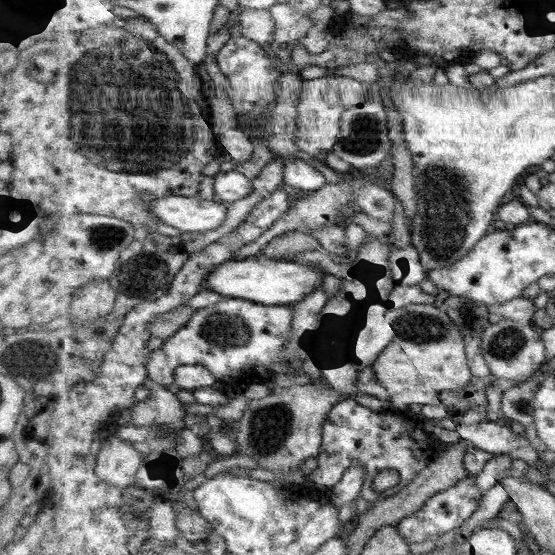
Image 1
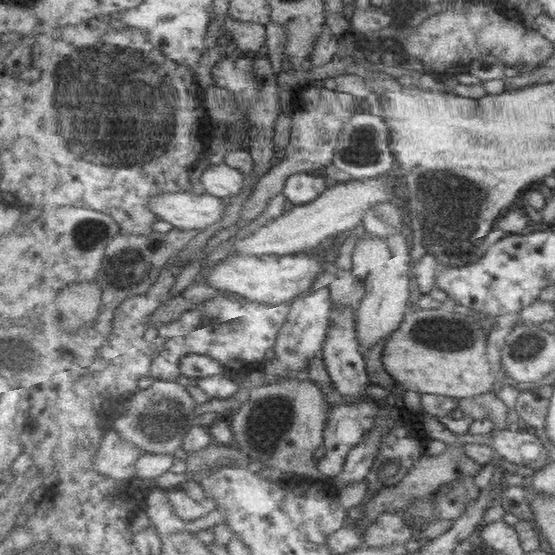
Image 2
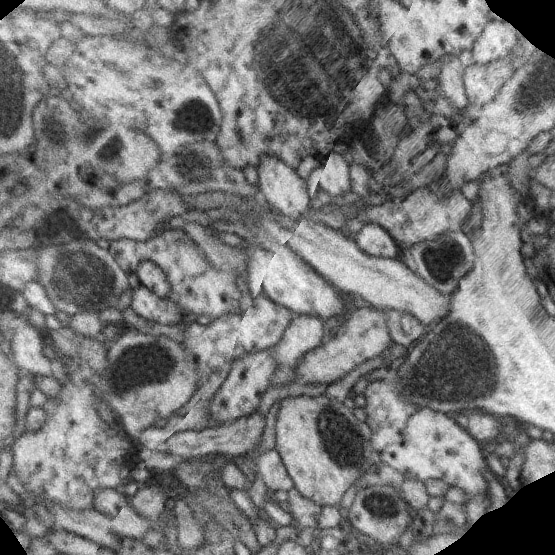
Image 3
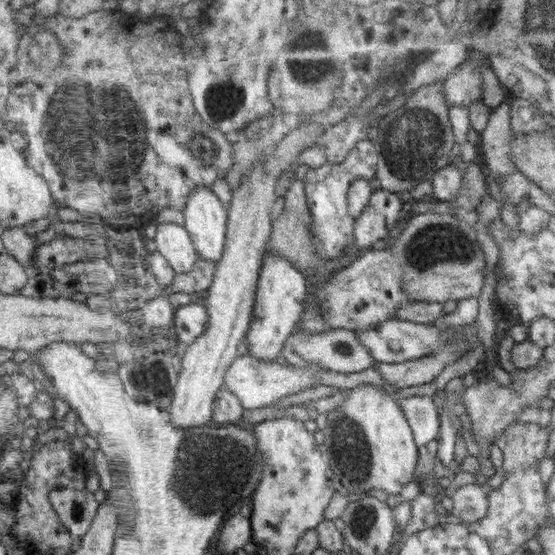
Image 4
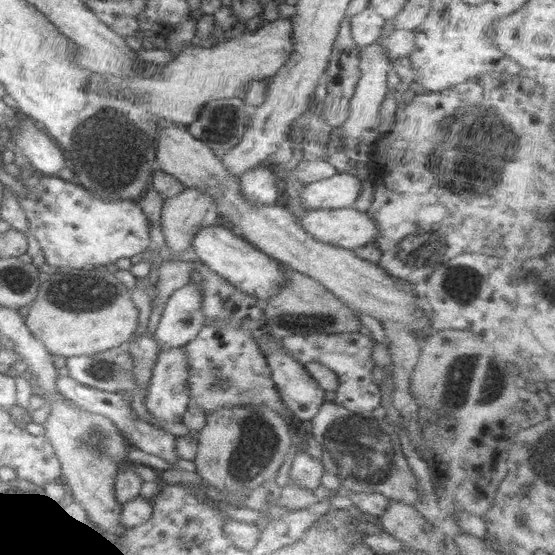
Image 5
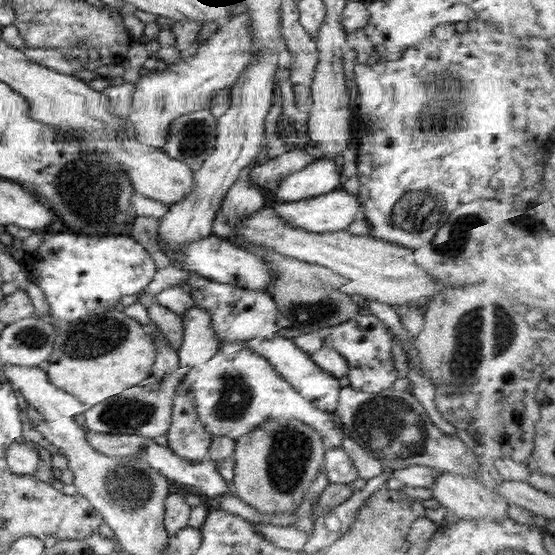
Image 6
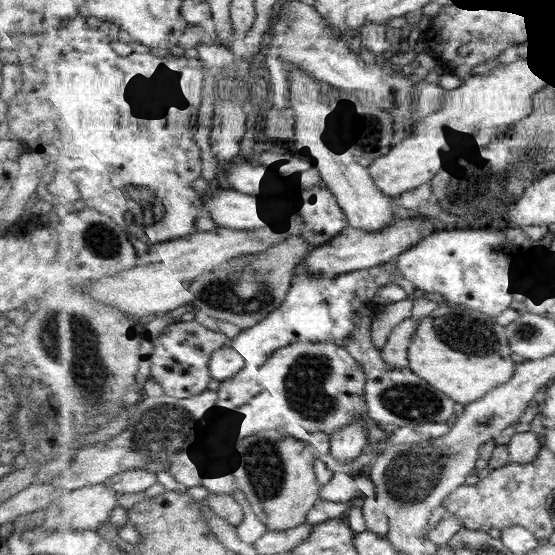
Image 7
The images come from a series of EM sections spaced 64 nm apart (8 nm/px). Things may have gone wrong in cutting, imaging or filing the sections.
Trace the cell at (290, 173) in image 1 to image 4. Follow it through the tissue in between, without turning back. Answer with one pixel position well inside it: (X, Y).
(190, 322)

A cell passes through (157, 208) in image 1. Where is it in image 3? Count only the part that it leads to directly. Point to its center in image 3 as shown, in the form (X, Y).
(286, 193)

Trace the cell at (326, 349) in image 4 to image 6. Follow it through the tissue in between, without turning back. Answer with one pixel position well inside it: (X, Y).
(134, 410)

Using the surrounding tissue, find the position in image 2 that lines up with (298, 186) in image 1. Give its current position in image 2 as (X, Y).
(297, 196)

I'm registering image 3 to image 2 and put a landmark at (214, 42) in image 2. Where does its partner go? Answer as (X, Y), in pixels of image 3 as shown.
(433, 79)

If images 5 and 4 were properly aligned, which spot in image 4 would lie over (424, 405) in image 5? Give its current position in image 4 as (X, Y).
(350, 97)

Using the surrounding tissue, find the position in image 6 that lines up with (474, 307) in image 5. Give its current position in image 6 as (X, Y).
(466, 261)

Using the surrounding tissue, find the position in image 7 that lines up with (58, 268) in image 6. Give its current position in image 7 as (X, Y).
(498, 264)

